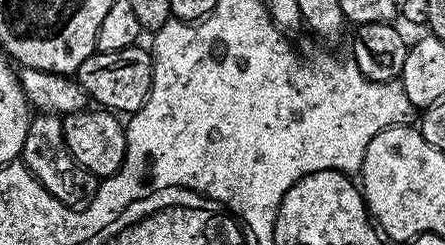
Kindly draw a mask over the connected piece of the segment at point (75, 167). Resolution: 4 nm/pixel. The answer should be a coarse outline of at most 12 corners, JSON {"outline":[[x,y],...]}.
{"outline":[[36,112],[21,163],[62,205],[95,198],[100,178],[65,143],[63,117]]}

